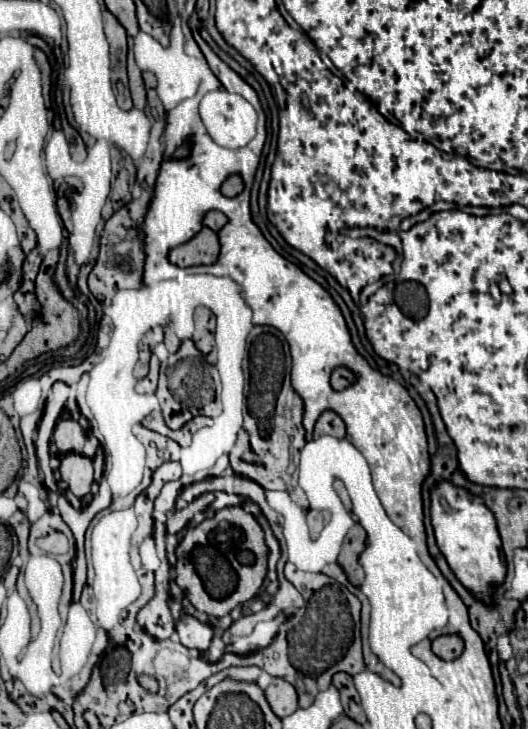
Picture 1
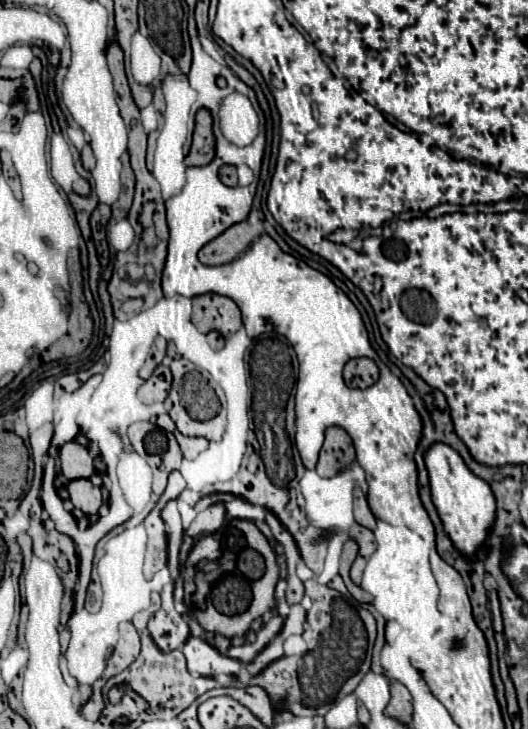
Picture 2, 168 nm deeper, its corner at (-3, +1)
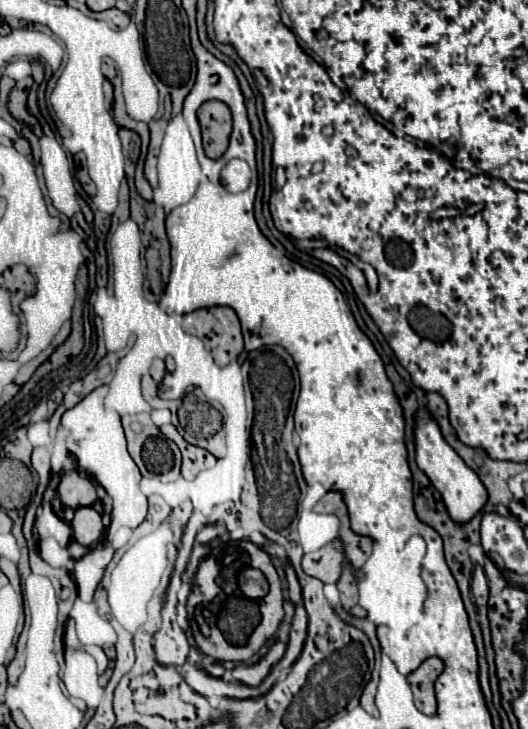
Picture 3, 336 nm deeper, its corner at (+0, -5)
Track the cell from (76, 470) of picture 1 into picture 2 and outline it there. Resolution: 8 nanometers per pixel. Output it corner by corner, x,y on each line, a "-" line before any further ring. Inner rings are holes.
75,479
69,481
69,497
75,509
85,513
87,517
95,515
101,507
101,491
91,485
89,479

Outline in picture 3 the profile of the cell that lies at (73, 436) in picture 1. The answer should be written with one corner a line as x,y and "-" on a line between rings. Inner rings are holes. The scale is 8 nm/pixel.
76,469
66,471
62,475
60,485
58,485
58,495
60,495
62,503
72,509
84,507
84,505
94,505
94,501
96,501
96,489
94,489
90,477

